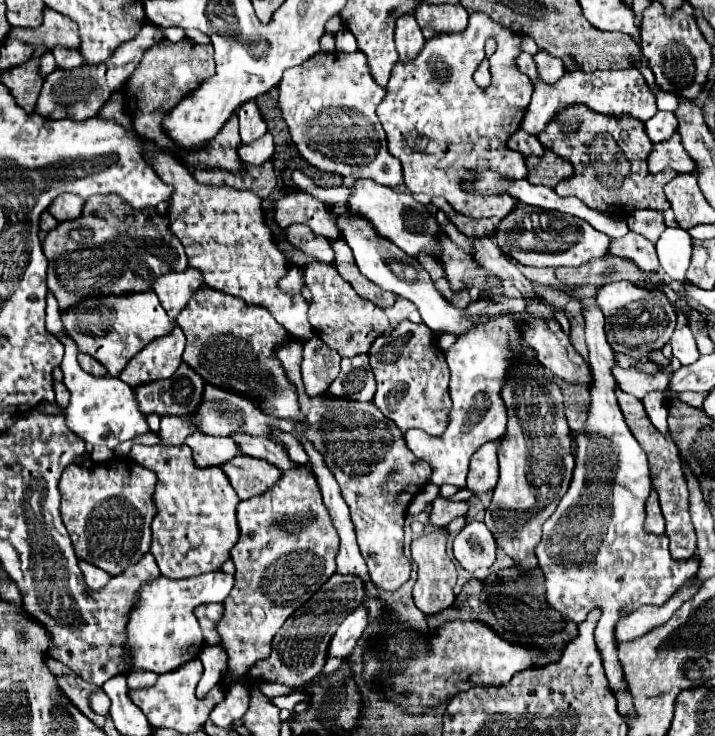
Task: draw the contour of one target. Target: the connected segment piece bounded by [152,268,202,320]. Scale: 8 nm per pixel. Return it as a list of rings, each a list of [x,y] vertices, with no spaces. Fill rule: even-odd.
[[[186,268],[184,272],[172,272],[158,278],[152,288],[164,310],[170,314],[172,320],[176,320],[192,294],[202,288],[202,272],[194,268]]]

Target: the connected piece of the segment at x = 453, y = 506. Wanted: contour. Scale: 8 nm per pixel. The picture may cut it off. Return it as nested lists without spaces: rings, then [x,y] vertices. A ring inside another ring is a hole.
[[[440,496],[432,502],[428,520],[432,526],[448,526],[456,516],[466,516],[466,510],[468,510],[466,502],[450,502]]]

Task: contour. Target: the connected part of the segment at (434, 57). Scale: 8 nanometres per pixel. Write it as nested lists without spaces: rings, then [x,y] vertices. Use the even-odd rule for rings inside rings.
[[[472,14],[468,28],[462,34],[438,34],[424,44],[416,60],[408,64],[398,62],[394,66],[386,86],[388,94],[378,106],[378,118],[388,134],[388,152],[402,162],[404,184],[410,192],[442,196],[456,212],[478,220],[490,218],[494,224],[518,206],[518,200],[510,198],[510,194],[470,194],[470,190],[462,190],[462,186],[458,186],[458,178],[462,178],[466,170],[494,170],[510,180],[524,180],[528,174],[524,156],[506,146],[510,134],[518,130],[534,92],[534,82],[530,82],[530,78],[526,78],[526,74],[522,74],[515,64],[521,53],[521,42],[521,36],[492,21],[486,14]],[[491,37],[496,40],[497,47],[495,53],[487,57],[484,45]],[[484,59],[490,60],[491,84],[488,88],[480,88],[472,80],[474,70]]]

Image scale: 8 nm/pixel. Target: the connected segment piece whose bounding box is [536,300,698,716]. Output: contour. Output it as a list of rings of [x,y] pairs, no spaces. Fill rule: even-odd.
[[[584,300],[582,316],[586,322],[586,344],[590,350],[588,362],[592,368],[592,406],[588,426],[576,438],[576,468],[568,492],[560,500],[556,512],[542,526],[542,540],[536,546],[540,570],[546,578],[546,600],[554,602],[554,610],[574,620],[586,620],[592,608],[602,608],[594,631],[594,639],[602,652],[604,672],[610,688],[616,690],[618,712],[632,716],[632,698],[624,686],[614,638],[618,610],[634,612],[644,604],[664,604],[688,578],[698,572],[698,560],[674,560],[668,550],[666,536],[644,532],[644,502],[652,490],[648,460],[640,444],[634,440],[624,416],[618,408],[612,376],[614,350],[606,342],[602,310],[594,300]]]

